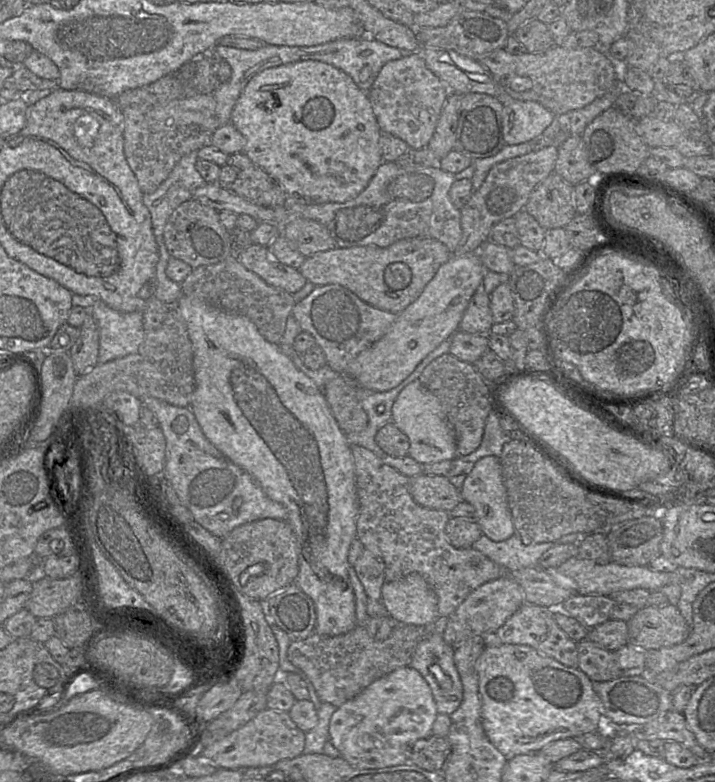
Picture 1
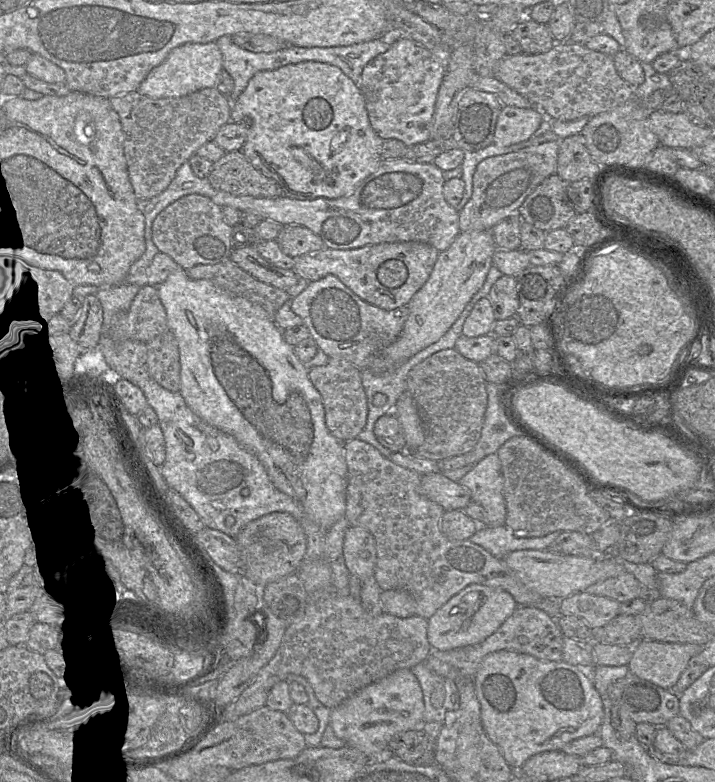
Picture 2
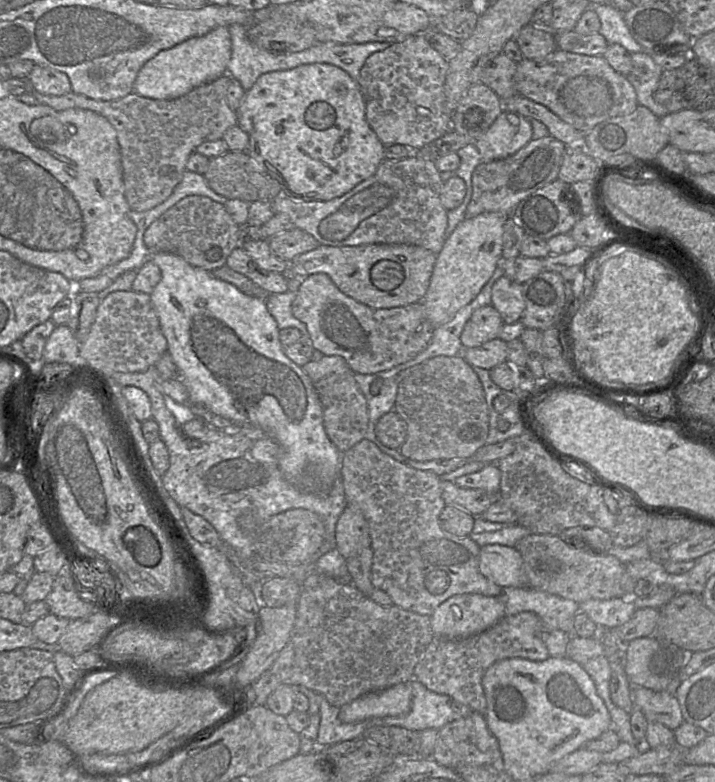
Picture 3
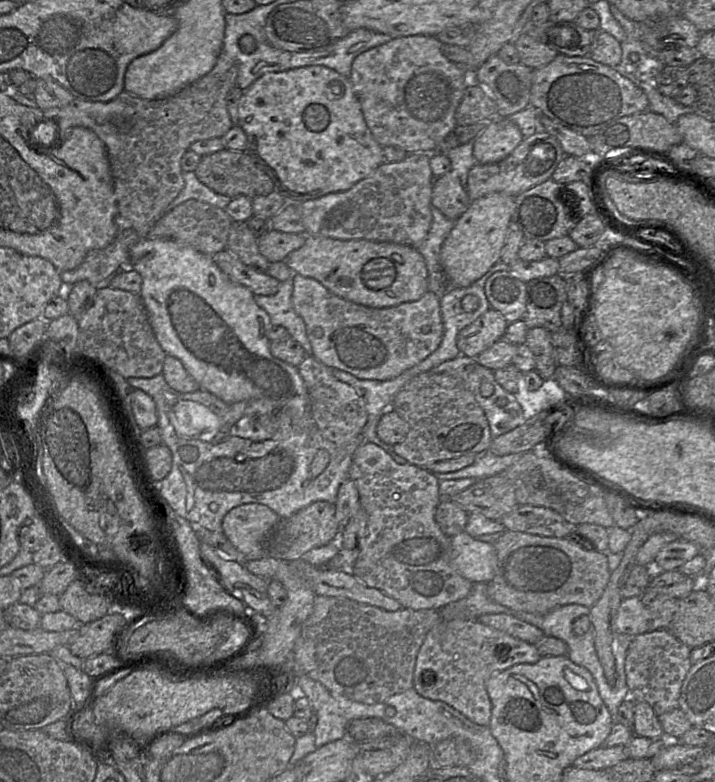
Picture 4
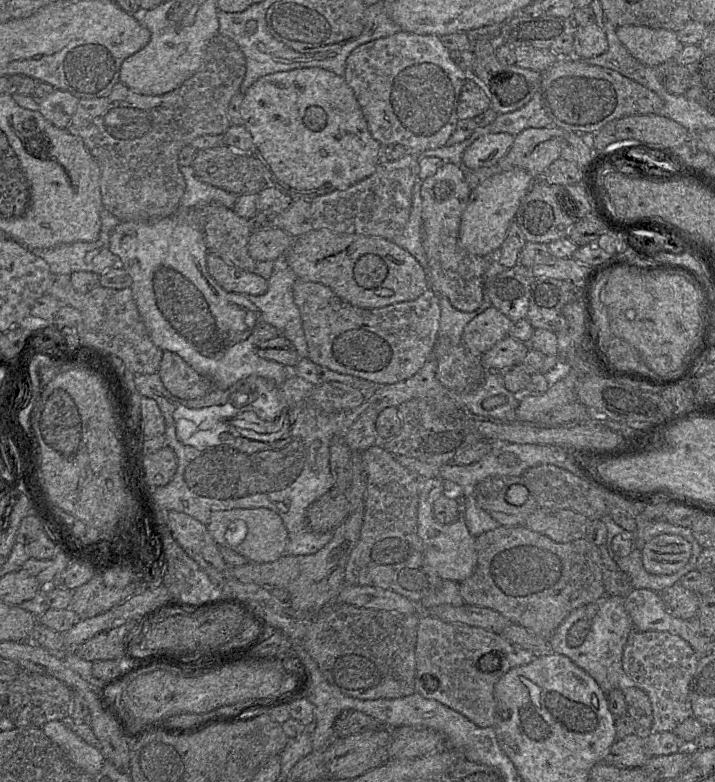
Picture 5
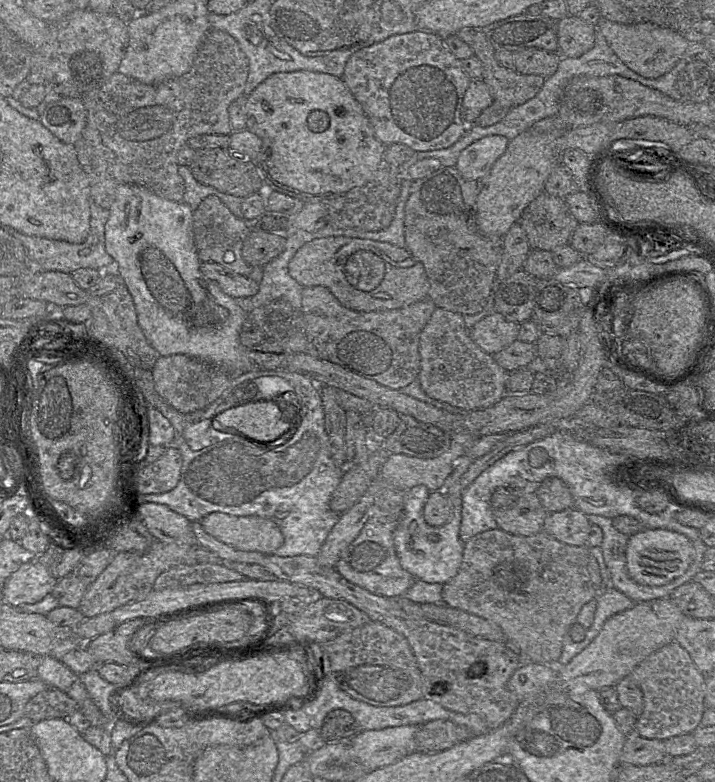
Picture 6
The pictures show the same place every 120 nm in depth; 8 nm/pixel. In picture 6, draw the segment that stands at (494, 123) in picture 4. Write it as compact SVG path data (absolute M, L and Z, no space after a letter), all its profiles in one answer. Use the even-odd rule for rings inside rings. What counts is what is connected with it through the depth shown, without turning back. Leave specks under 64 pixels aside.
M502 135L484 136L460 152L455 168L463 178L478 181L505 152L508 143L509 140Z

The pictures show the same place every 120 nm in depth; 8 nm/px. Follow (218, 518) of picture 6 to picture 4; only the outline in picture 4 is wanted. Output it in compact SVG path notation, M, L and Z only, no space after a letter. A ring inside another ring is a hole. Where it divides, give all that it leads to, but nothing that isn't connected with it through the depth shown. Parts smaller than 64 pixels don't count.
M246 503L227 512L222 520L222 530L243 559L260 559L266 554L266 543L279 522L279 516L268 506Z

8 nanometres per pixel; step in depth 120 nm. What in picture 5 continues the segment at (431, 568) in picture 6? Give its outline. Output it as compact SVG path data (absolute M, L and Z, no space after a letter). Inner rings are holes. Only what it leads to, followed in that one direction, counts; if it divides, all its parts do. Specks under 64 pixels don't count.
M439 477L424 479L420 487L417 510L417 534L422 541L423 558L443 580L460 583L470 577L477 564L475 537L470 533L465 521L459 517L450 524L439 523L433 516L433 502L447 490L447 483Z

